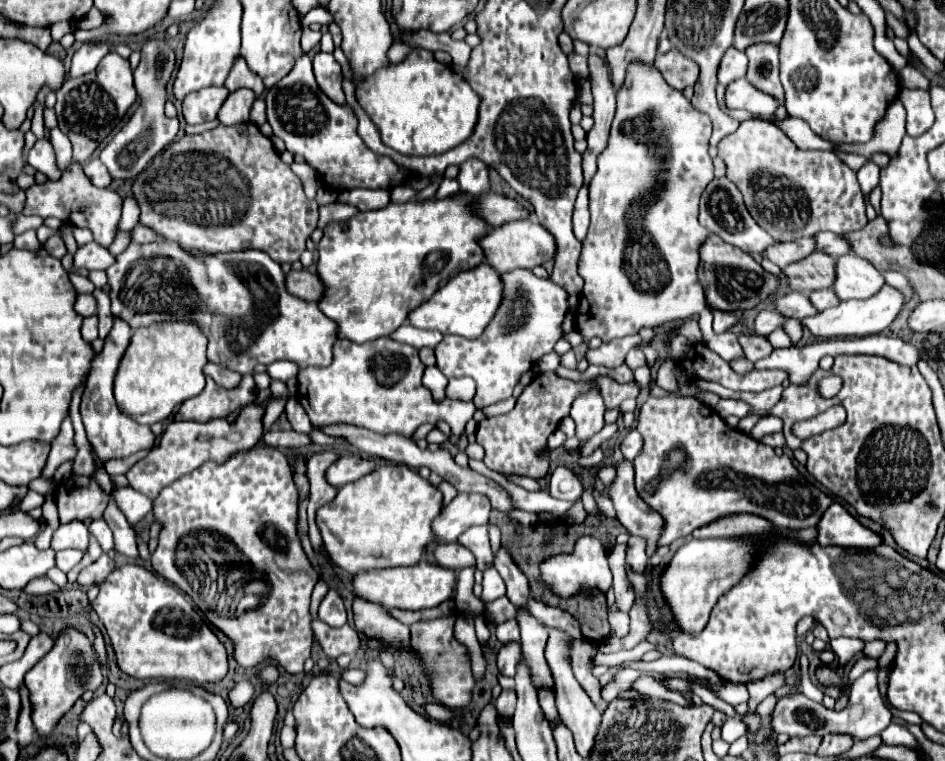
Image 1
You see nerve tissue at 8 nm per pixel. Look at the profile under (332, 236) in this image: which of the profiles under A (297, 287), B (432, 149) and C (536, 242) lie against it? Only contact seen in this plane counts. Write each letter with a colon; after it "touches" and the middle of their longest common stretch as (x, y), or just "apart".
A: touches (323, 286)
B: apart
C: touches (479, 244)

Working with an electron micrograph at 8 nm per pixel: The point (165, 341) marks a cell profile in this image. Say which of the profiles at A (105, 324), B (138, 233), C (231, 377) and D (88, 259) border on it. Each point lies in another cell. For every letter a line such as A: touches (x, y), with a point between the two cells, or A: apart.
A: apart
B: apart
C: touches (203, 368)
D: apart

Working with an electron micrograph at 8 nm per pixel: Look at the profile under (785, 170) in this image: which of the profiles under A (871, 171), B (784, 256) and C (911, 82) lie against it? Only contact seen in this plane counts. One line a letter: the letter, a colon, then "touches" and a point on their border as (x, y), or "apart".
A: touches (859, 184)
B: touches (794, 239)
C: apart

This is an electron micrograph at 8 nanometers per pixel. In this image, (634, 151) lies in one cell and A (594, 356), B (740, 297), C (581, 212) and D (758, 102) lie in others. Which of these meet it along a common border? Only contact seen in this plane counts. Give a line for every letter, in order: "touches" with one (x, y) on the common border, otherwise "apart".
A: touches (620, 337)
B: touches (697, 276)
C: touches (588, 212)
D: apart

